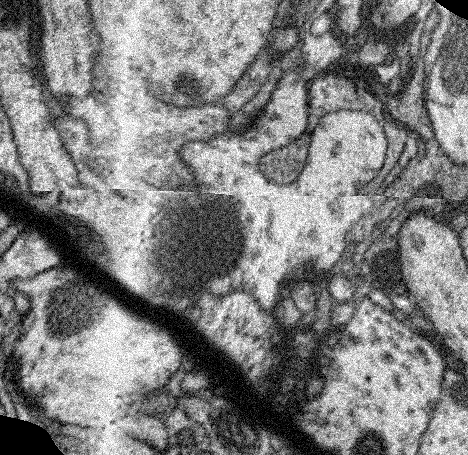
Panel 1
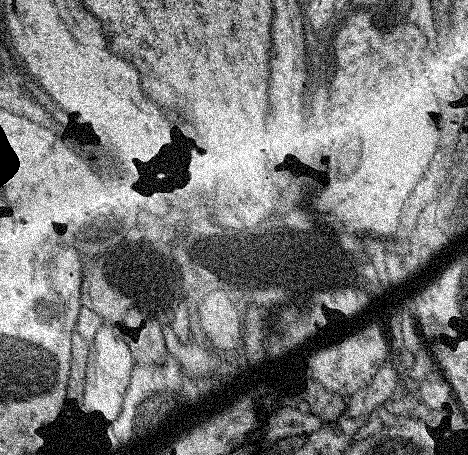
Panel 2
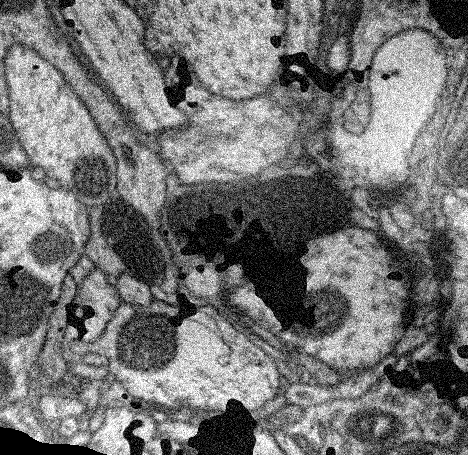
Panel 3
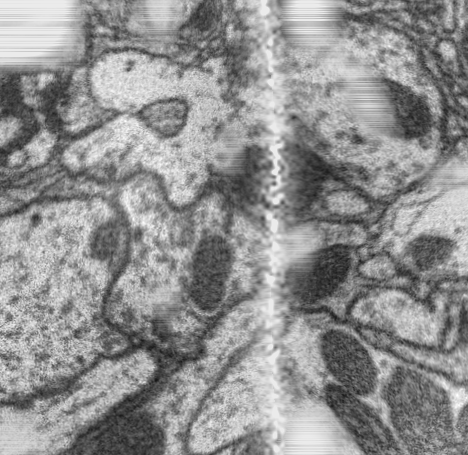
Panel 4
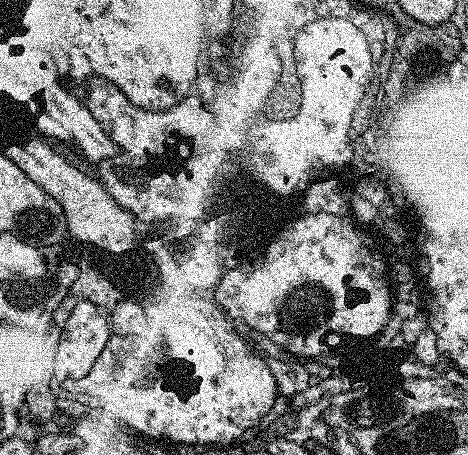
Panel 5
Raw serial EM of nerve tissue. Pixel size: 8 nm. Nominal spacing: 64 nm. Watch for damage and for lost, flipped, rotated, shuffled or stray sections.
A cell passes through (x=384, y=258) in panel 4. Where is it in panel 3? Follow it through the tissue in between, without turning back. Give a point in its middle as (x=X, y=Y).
(x=132, y=291)

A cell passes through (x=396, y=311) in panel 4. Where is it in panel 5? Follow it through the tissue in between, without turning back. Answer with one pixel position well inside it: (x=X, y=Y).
(x=84, y=336)

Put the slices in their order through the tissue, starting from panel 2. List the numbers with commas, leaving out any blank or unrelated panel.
2, 3, 5, 1, 4

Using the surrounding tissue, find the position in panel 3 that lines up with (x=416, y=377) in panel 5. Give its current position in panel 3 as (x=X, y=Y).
(x=407, y=403)

